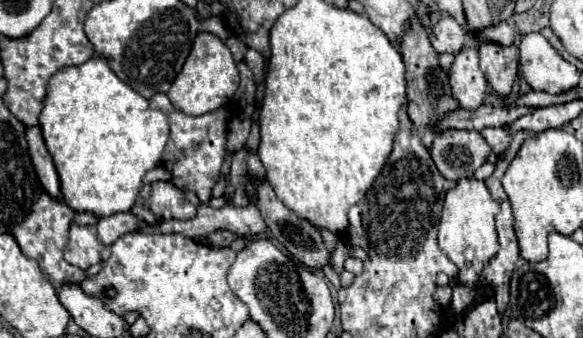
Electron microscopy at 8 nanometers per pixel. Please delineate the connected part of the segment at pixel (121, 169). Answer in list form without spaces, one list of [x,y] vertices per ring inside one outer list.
[[[94,57],[82,65],[60,69],[48,81],[42,103],[40,129],[60,175],[62,199],[68,207],[74,211],[90,211],[96,217],[110,217],[120,211],[130,211],[142,187],[142,177],[158,165],[168,141],[166,115],[150,109],[148,101],[140,93],[122,83],[104,57]]]

